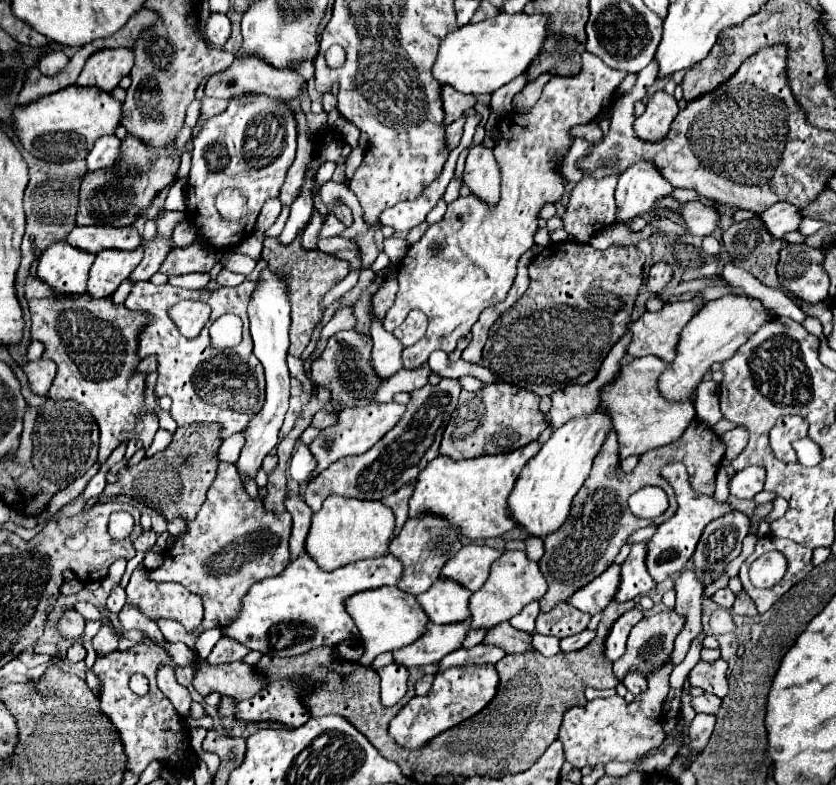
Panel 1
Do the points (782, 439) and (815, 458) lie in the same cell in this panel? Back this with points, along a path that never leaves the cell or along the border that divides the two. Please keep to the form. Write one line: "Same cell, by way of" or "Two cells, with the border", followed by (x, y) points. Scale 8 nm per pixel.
Two cells, with the border (797, 462), (797, 455), (793, 447), (793, 442), (809, 436)

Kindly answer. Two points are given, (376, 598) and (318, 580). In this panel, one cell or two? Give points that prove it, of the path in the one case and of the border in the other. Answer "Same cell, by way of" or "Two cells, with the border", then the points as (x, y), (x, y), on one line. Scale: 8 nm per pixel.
Two cells, with the border (360, 641), (361, 635), (357, 632), (353, 619), (345, 612), (344, 601), (354, 593), (361, 593), (368, 589), (377, 589), (385, 586), (396, 586)

